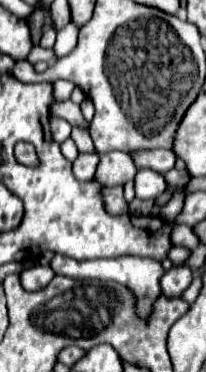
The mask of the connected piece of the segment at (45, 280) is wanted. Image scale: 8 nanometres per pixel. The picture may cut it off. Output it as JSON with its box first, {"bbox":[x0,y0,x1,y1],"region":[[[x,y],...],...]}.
{"bbox":[19,266,55,290],"region":[[[31,266],[31,268],[25,268],[21,274],[19,274],[19,280],[21,280],[21,286],[25,290],[41,290],[43,286],[49,284],[49,280],[55,276],[55,272],[51,270],[51,266]]]}

